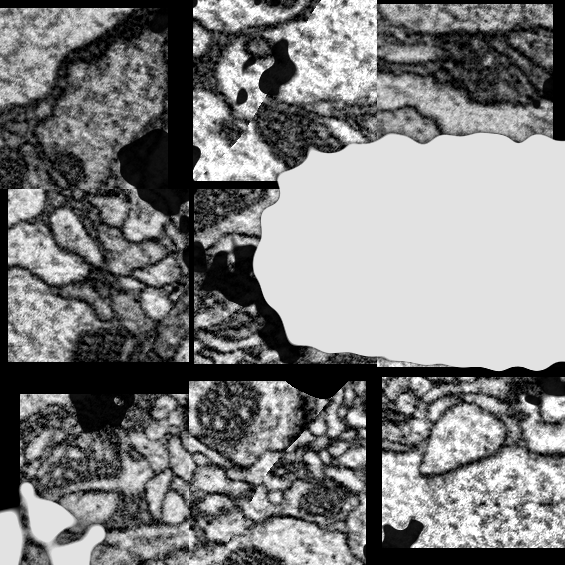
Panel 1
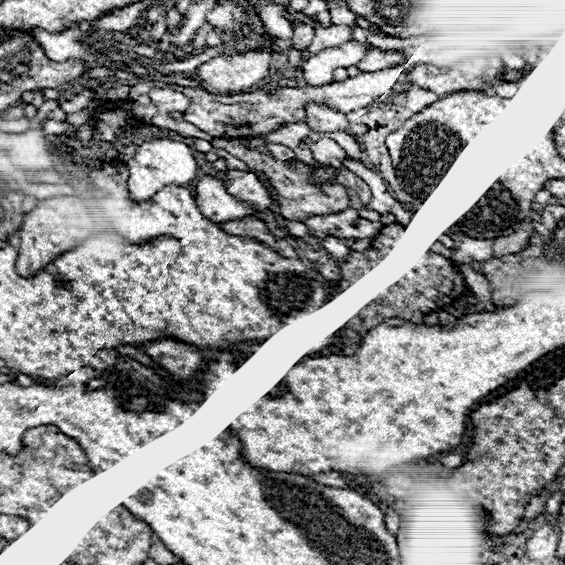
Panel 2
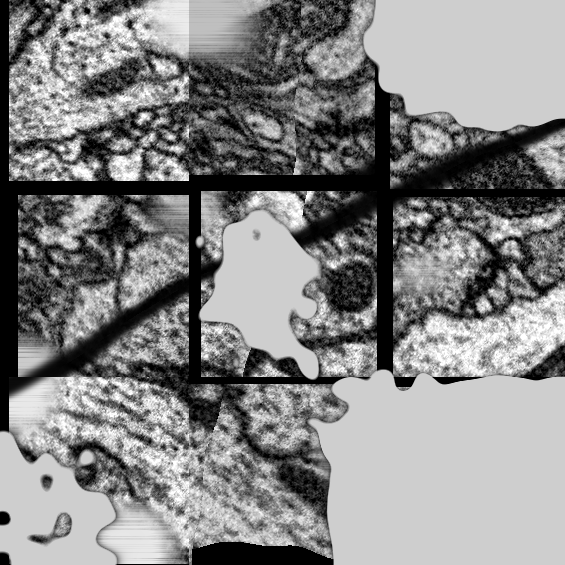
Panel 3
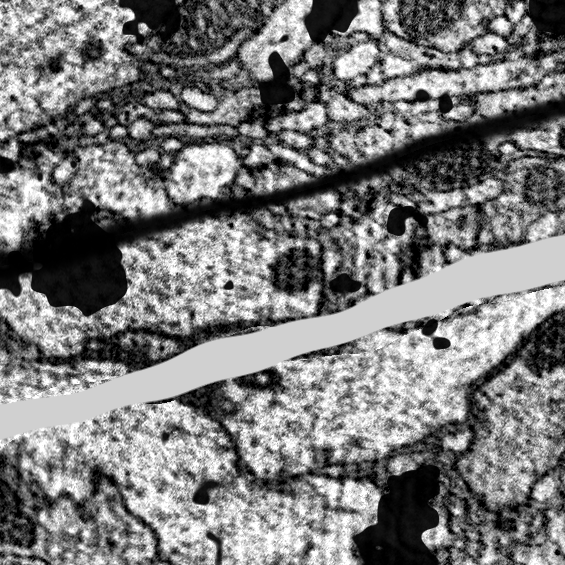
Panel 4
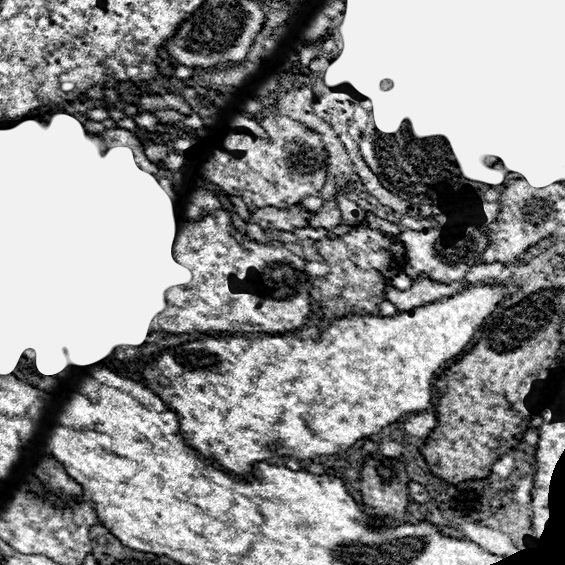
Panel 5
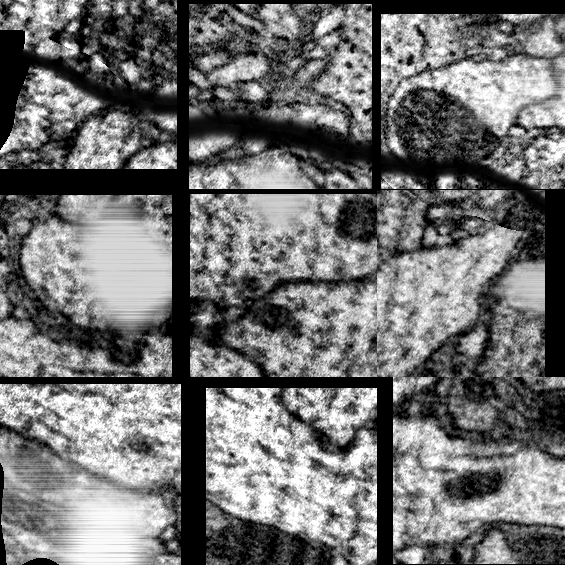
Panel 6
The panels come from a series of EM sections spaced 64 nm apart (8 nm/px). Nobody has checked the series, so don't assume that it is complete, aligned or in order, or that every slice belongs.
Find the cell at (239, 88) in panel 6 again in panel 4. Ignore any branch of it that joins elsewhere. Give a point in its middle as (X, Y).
(296, 139)

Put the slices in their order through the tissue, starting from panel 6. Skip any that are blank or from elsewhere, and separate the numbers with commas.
6, 5, 4, 3, 2, 1

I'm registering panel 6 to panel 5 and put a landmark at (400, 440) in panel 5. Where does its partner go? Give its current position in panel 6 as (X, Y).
(451, 365)

